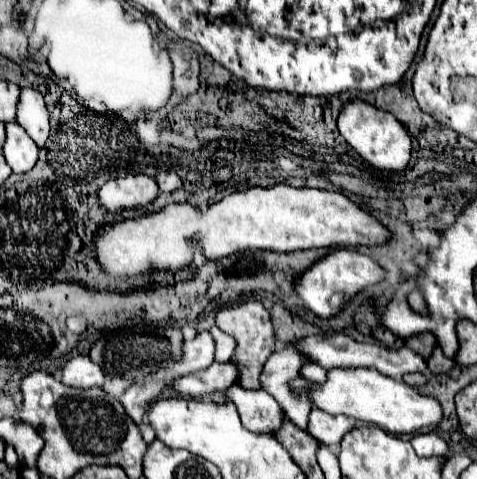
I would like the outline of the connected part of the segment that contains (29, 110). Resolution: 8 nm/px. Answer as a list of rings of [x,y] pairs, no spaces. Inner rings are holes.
[[[23,88],[21,100],[19,100],[19,106],[17,106],[17,122],[29,134],[29,122],[45,122],[45,120],[49,120],[49,112],[47,112],[43,96],[37,90]]]

